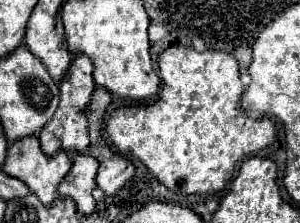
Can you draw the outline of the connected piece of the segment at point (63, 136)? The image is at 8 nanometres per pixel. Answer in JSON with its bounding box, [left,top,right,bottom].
[38,55,94,157]

